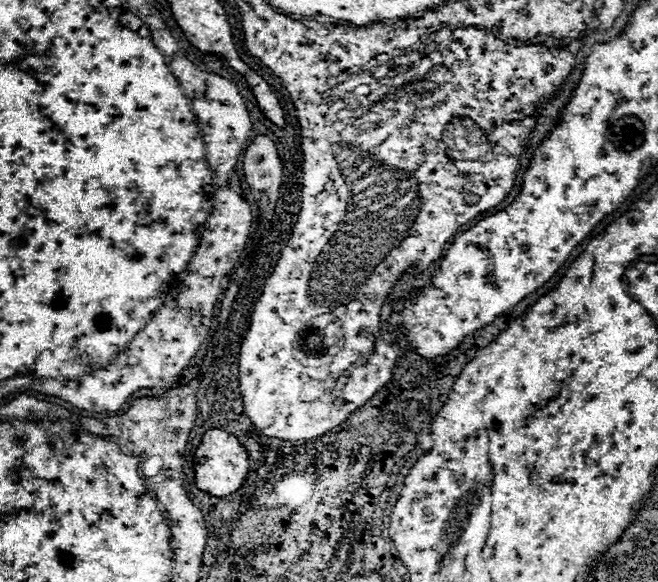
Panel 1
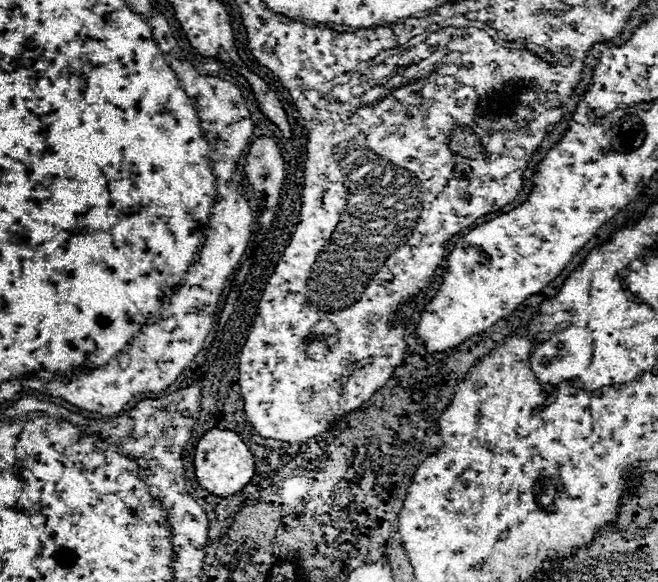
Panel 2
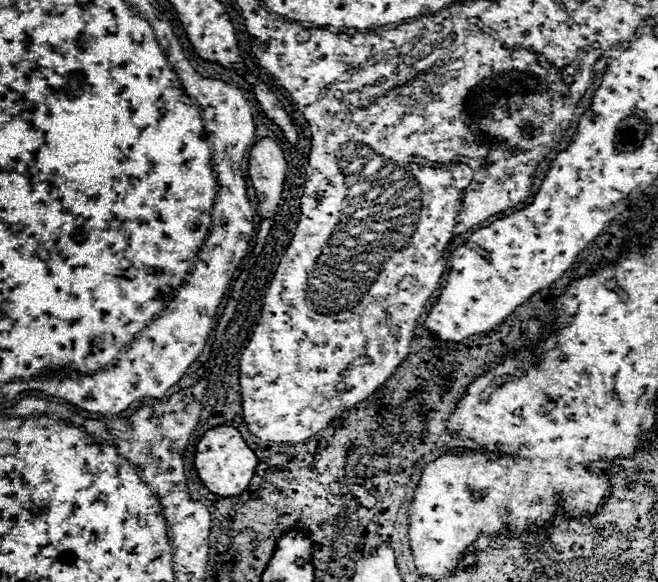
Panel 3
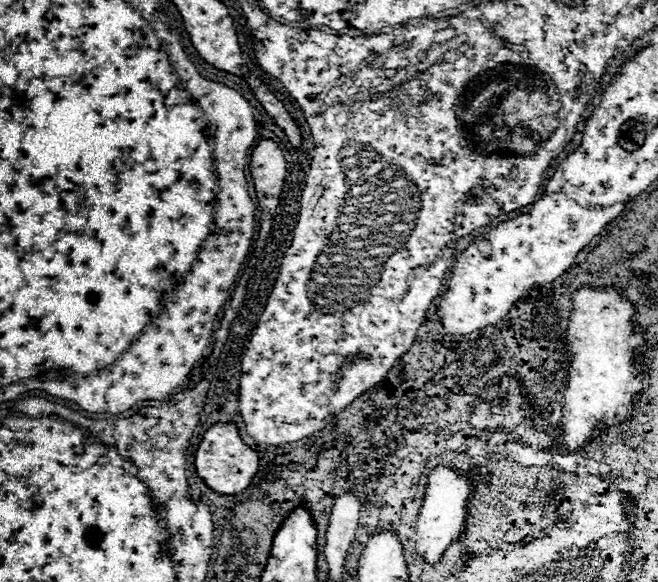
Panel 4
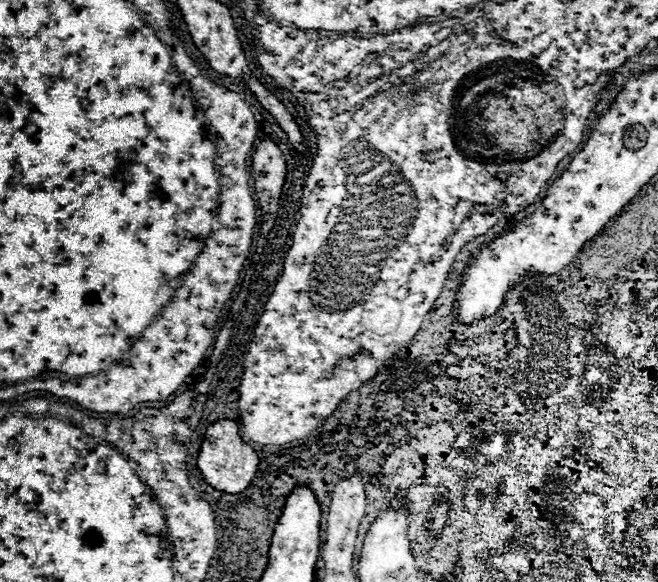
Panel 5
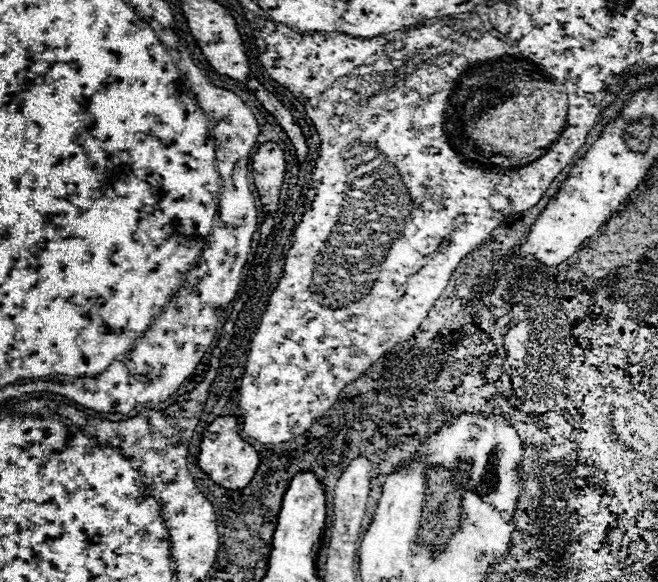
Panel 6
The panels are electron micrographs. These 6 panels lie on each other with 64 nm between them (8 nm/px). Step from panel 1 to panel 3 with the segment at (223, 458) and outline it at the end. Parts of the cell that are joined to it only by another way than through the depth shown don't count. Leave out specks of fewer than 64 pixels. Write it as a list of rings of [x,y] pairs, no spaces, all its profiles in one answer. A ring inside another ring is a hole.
[[[214,426],[198,442],[194,466],[196,466],[196,472],[198,472],[200,480],[202,480],[202,484],[210,492],[214,492],[218,496],[236,496],[250,484],[250,478],[254,476],[254,470],[258,466],[258,458],[246,446],[246,442],[242,440],[242,436],[240,436],[240,432],[236,428]]]

